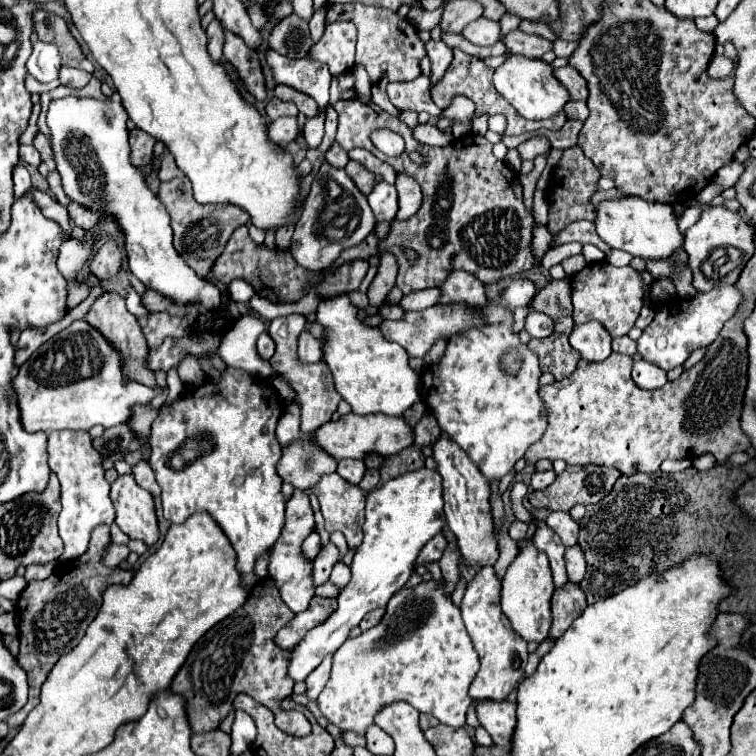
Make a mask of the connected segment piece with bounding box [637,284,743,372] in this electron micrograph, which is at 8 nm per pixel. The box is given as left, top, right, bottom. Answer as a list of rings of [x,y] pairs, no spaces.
[[[725,284],[721,288],[713,288],[711,292],[697,294],[691,300],[675,298],[675,302],[657,306],[653,322],[643,330],[643,336],[637,340],[641,358],[659,366],[665,372],[683,366],[693,350],[709,346],[719,336],[723,324],[735,316],[737,306],[741,304],[741,296],[743,294],[735,284]]]

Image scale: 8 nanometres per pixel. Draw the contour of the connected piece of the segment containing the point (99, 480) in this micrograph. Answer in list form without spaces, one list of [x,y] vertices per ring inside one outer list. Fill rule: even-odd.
[[[59,430],[49,434],[49,466],[61,482],[63,510],[59,514],[59,536],[65,542],[65,552],[59,560],[75,560],[85,554],[91,530],[99,524],[111,526],[115,520],[115,508],[109,498],[111,484],[105,480],[101,454],[91,446],[89,432],[83,430]]]

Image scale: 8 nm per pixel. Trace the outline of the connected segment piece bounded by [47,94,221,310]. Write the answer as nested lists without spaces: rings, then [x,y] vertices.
[[[111,94],[107,100],[67,96],[49,104],[47,126],[63,190],[73,202],[115,218],[125,236],[129,270],[145,288],[157,290],[177,304],[199,300],[207,310],[217,308],[221,304],[221,290],[215,284],[201,280],[177,254],[165,206],[147,188],[141,170],[131,164],[125,122],[127,112],[117,94]]]

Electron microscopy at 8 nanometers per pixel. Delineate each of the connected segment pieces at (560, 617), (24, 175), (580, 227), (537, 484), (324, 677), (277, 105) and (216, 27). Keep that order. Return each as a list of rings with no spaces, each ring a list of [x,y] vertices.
[[[567,584],[563,590],[555,590],[553,594],[553,624],[551,624],[551,632],[549,638],[557,640],[565,634],[565,630],[573,624],[573,620],[583,614],[587,602],[585,602],[585,594],[579,586],[575,584]]]
[[[19,164],[19,166],[15,168],[15,172],[13,172],[13,182],[15,182],[15,198],[23,196],[23,194],[31,188],[31,176],[29,176],[29,172],[27,172],[25,166]]]
[[[585,220],[571,222],[565,230],[555,235],[551,242],[551,248],[570,242],[595,244],[595,246],[597,246],[599,250],[603,250],[605,254],[611,252],[611,248],[599,238],[599,234],[597,234],[597,230],[595,230],[595,224],[593,224],[593,222],[585,222]]]
[[[549,470],[549,472],[535,472],[533,478],[531,478],[531,486],[533,490],[545,490],[547,486],[551,486],[555,482],[555,472]]]
[[[327,654],[327,658],[321,662],[321,666],[317,670],[313,670],[313,674],[305,680],[309,700],[315,700],[319,696],[319,692],[323,690],[323,686],[327,684],[329,672],[331,672],[331,662],[333,662],[333,654]]]
[[[271,98],[267,108],[267,118],[269,120],[275,120],[275,118],[281,118],[281,116],[297,116],[297,106],[291,104],[291,102],[285,102],[285,100],[279,100],[279,98]]]
[[[215,18],[209,26],[207,26],[207,36],[209,36],[209,54],[213,60],[221,60],[223,56],[223,44],[225,44],[225,32],[221,22]]]

